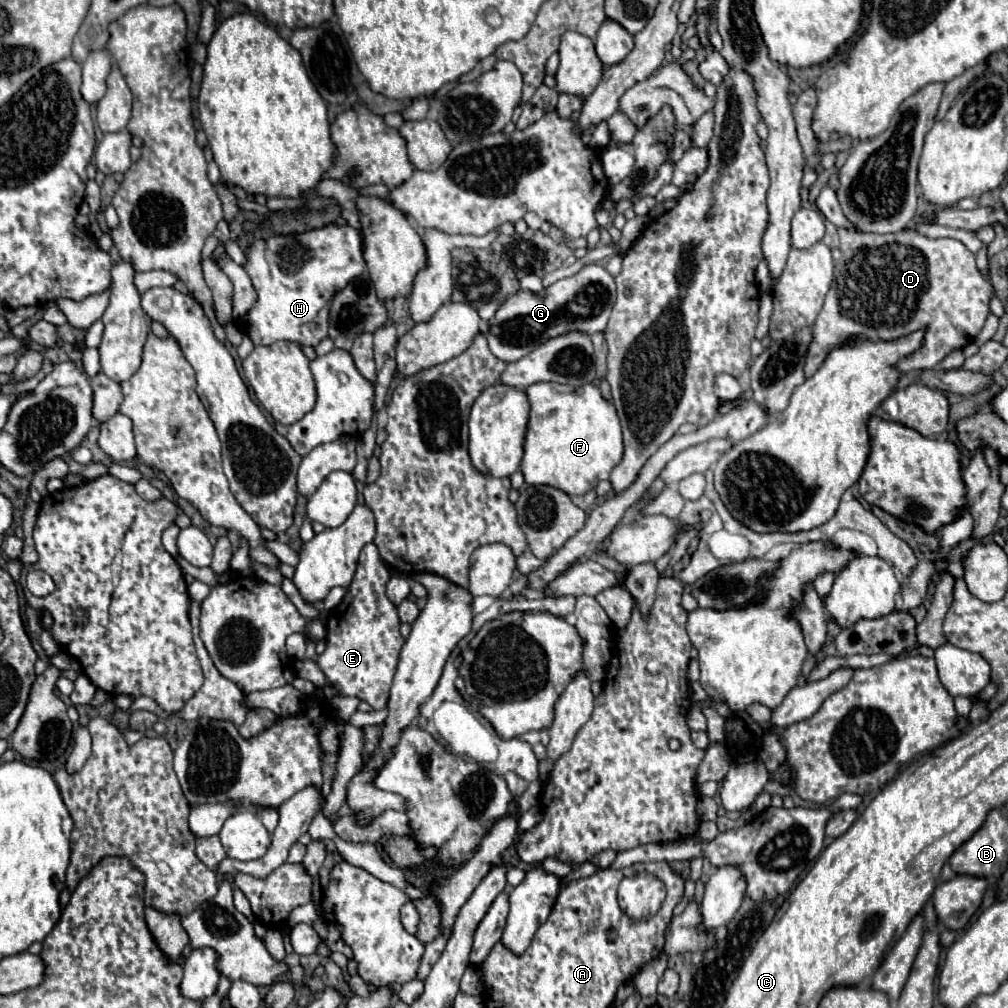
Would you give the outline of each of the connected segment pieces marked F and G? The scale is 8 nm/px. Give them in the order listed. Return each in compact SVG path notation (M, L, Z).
M533 383L525 389L531 417L525 431L525 455L521 461L521 471L525 475L527 485L551 485L567 495L583 495L595 489L597 481L609 479L611 469L623 457L623 439L621 439L621 425L615 413L615 407L605 401L595 385L581 385L579 389L571 389L559 383Z
M589 263L581 267L571 277L563 277L553 285L541 289L539 293L519 289L503 299L493 319L483 321L481 333L489 341L489 349L495 357L505 363L519 361L535 347L543 345L545 341L579 331L585 335L601 333L607 327L611 309L615 305L615 281L609 271L599 263Z

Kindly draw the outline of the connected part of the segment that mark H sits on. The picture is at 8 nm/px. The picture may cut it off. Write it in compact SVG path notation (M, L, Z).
M327 225L295 237L273 235L267 241L255 241L245 255L247 265L243 267L251 273L259 295L245 327L255 345L271 345L285 339L317 347L327 337L327 315L333 295L365 271L363 235L349 225Z

